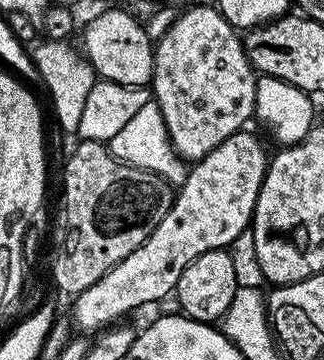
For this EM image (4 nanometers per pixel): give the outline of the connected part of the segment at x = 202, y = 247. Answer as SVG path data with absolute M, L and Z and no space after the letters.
M244 130L225 138L225 142L221 142L221 146L217 146L217 150L194 161L190 165L187 175L182 177L180 184L183 185L178 185L169 214L165 214L165 218L161 218L157 230L153 230L153 234L149 234L147 241L141 246L137 246L137 250L133 250L133 254L129 254L129 258L117 262L117 266L113 266L113 270L109 270L100 280L93 282L93 286L89 286L89 290L80 292L74 297L74 327L78 331L80 328L83 332L95 334L106 326L120 321L117 319L125 312L131 312L134 308L143 308L146 304L155 304L158 300L165 299L166 296L170 297L175 291L185 266L189 266L189 262L193 262L198 256L209 250L218 248L227 250L243 230L252 227L254 206L257 202L258 192L261 190L261 182L267 173L268 163L269 152L263 149L262 142L250 130Z

